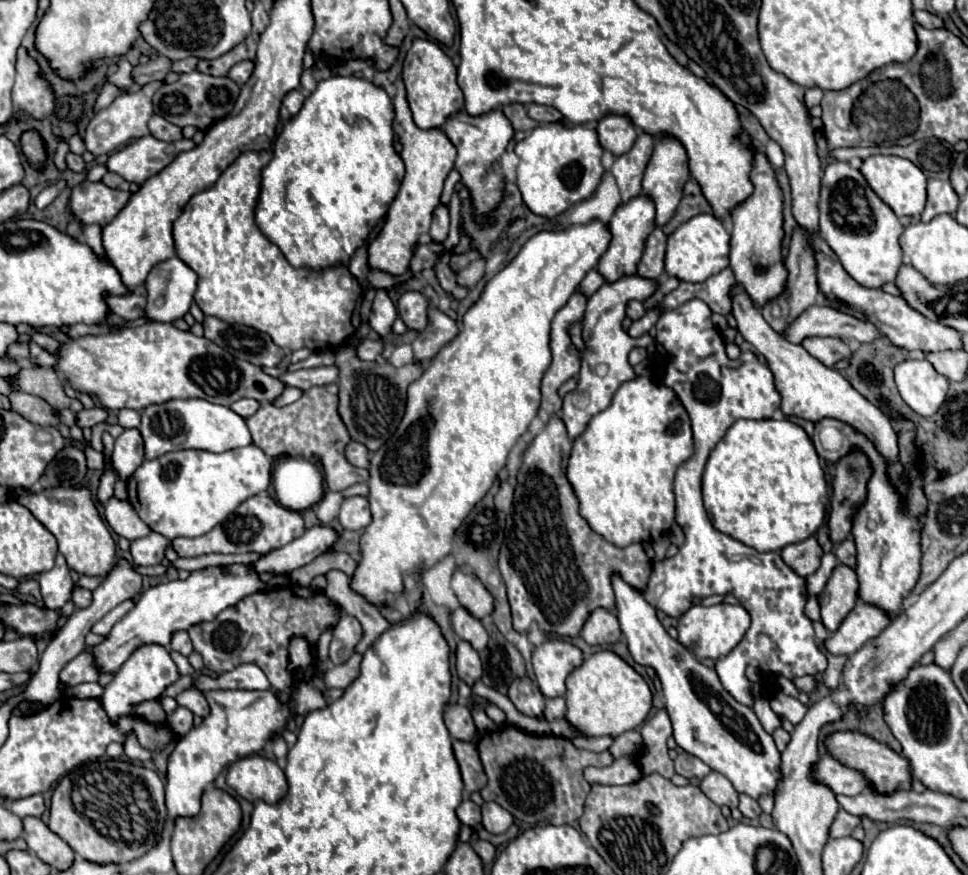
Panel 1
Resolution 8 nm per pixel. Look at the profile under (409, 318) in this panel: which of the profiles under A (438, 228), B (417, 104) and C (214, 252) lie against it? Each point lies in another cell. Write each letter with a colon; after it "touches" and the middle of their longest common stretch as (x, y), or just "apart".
A: apart
B: apart
C: apart

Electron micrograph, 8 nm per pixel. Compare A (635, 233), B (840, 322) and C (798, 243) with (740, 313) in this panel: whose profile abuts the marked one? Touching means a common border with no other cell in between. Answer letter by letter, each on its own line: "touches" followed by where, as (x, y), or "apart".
A: apart
B: touches (790, 341)
C: touches (768, 323)

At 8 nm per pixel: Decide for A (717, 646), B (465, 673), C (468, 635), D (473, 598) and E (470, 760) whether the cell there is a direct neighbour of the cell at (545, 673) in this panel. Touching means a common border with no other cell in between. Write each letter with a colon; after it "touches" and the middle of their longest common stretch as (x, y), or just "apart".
A: apart
B: apart
C: apart
D: apart
E: apart

